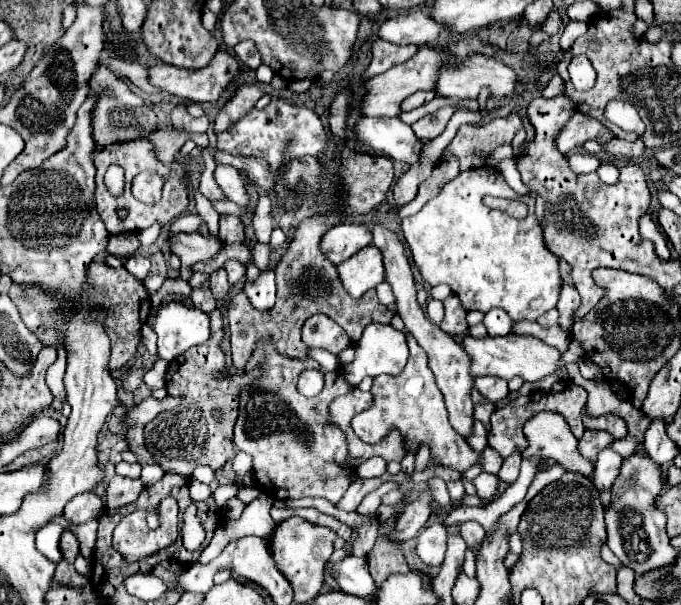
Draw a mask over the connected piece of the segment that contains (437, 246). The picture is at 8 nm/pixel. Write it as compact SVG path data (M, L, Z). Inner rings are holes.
M483 166L483 168L461 172L455 180L447 182L441 188L441 192L435 198L431 198L417 214L407 216L401 222L401 228L423 280L429 282L431 286L437 284L451 286L453 294L459 296L465 312L471 310L489 312L491 308L501 308L515 322L519 320L535 322L543 312L555 308L559 300L559 292L563 284L559 274L559 260L551 252L547 252L543 244L543 232L535 216L535 200L529 196L519 196L497 172L497 168ZM483 196L521 200L529 206L529 214L525 220L515 220L501 210L489 210L483 204Z

